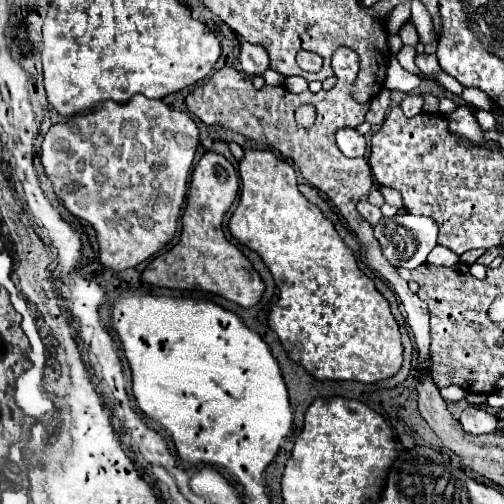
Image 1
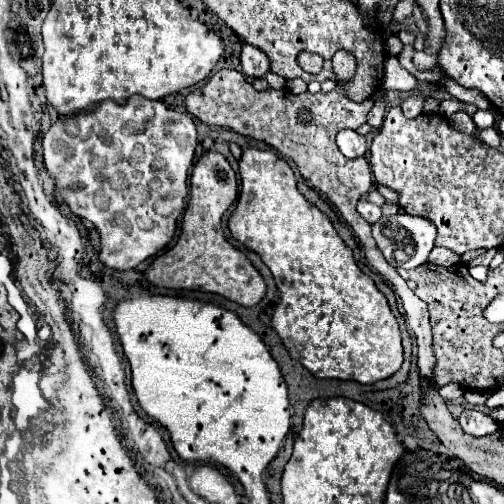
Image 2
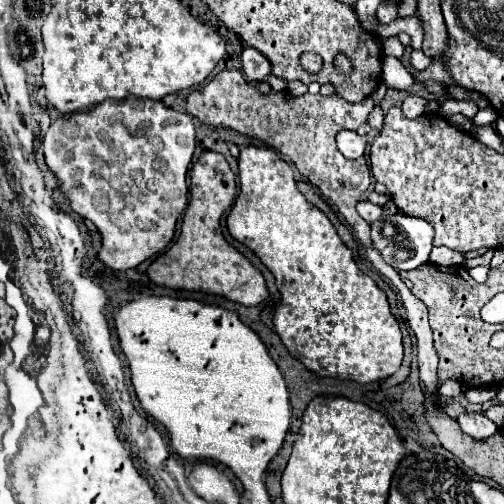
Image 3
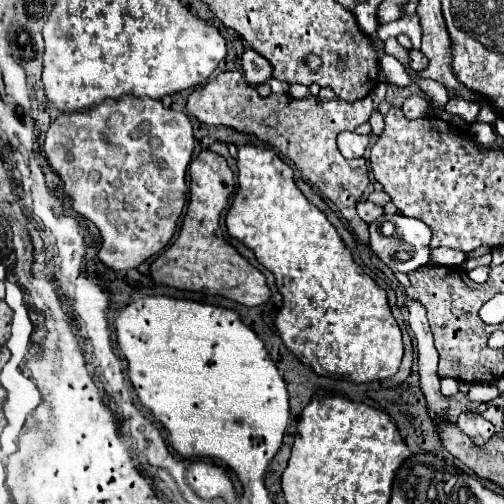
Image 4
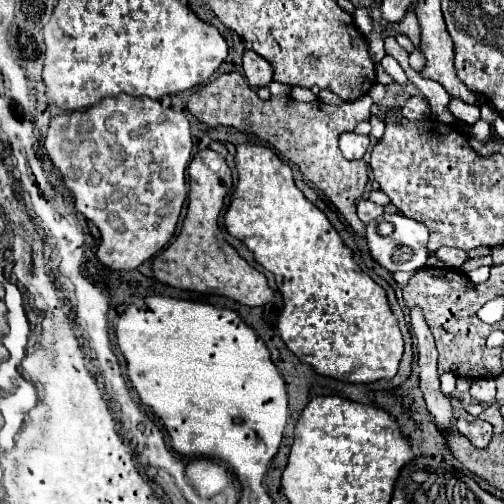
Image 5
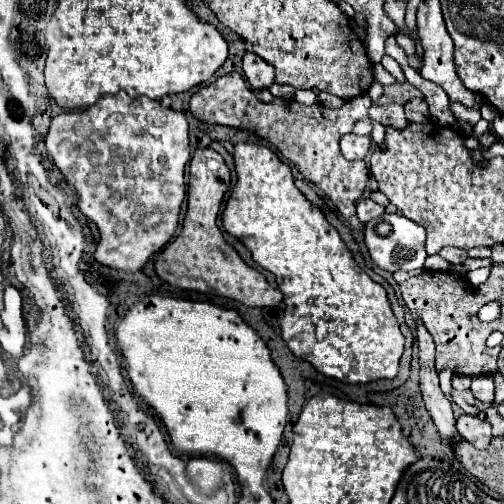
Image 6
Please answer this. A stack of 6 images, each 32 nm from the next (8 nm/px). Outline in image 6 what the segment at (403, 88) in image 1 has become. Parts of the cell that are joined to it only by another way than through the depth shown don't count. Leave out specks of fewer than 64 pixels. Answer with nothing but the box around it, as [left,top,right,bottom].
[380,56,406,82]

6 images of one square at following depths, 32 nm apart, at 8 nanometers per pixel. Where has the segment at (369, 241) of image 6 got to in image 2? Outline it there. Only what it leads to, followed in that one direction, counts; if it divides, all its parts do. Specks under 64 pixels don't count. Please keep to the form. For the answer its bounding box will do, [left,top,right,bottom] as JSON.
[372,214,436,270]

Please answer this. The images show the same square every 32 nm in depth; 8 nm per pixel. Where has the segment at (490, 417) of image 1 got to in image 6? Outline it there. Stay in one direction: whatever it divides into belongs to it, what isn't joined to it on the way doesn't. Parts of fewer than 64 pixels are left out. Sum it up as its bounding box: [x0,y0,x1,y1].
[456,414,492,448]

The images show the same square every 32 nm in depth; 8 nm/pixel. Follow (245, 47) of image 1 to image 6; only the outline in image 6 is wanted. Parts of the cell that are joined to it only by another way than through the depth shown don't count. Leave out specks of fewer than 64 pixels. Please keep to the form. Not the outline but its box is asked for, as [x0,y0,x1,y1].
[244,52,274,90]

